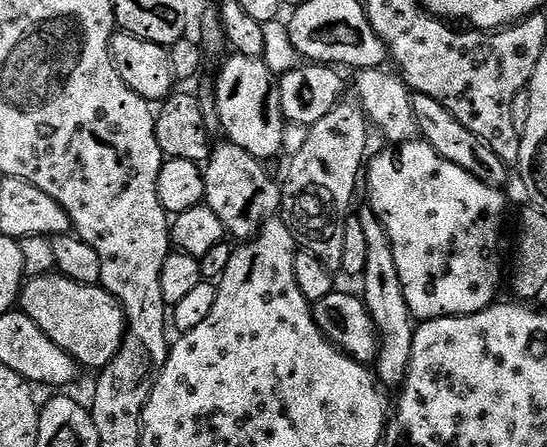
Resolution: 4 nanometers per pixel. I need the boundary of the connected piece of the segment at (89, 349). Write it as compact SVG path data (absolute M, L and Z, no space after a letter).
M58 273L27 279L19 292L18 306L49 341L57 341L65 353L73 356L80 368L108 367L123 344L127 318L118 301L102 285L81 285Z

